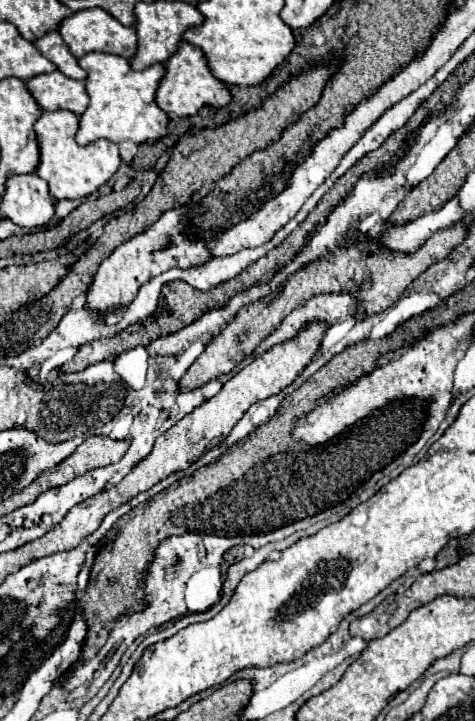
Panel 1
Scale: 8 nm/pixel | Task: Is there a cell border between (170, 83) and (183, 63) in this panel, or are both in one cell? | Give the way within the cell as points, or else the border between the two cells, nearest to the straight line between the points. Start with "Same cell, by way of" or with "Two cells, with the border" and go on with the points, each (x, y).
Same cell, by way of (175, 63)

